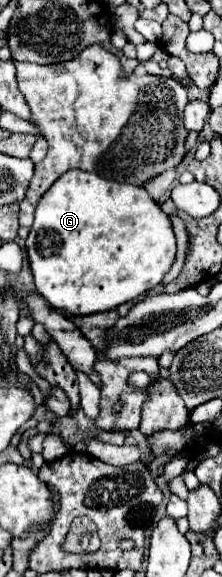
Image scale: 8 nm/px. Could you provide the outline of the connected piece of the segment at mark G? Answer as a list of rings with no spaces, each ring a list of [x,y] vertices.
[[[71,169],[61,175],[39,199],[35,223],[25,239],[25,247],[39,295],[43,295],[53,309],[67,315],[89,315],[117,309],[121,303],[137,299],[163,281],[177,253],[171,221],[147,195],[145,187],[107,181],[97,173],[81,169]]]

